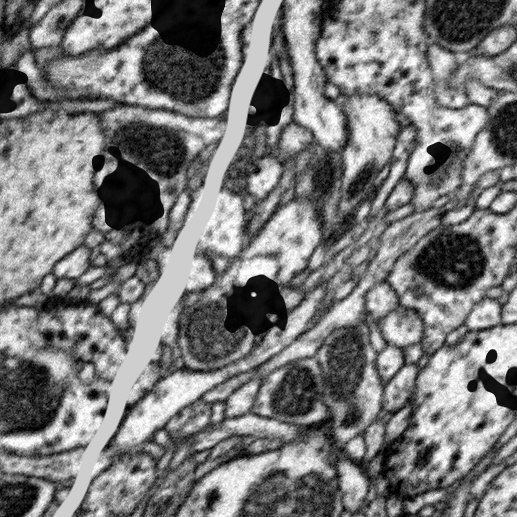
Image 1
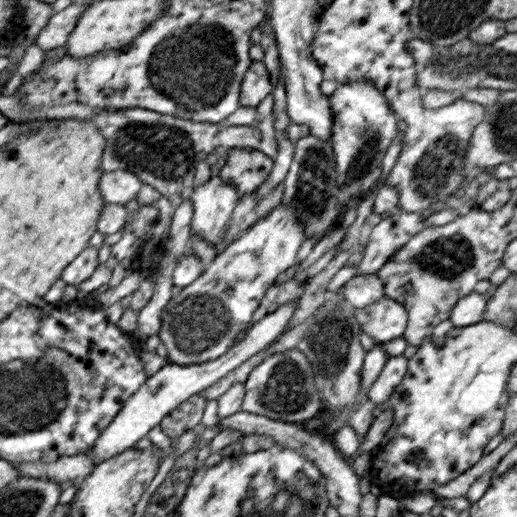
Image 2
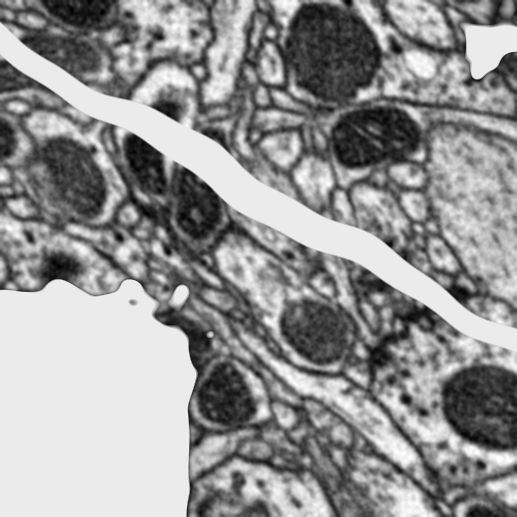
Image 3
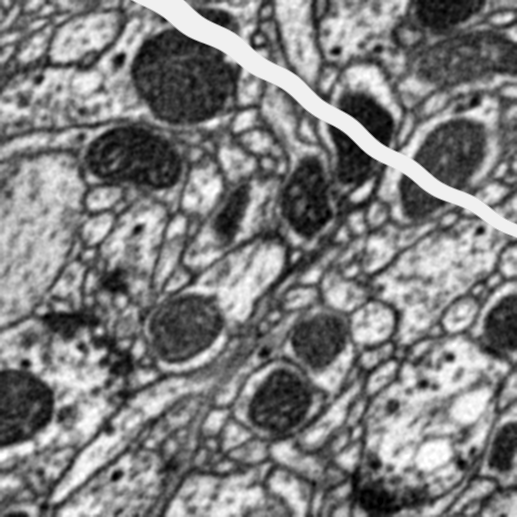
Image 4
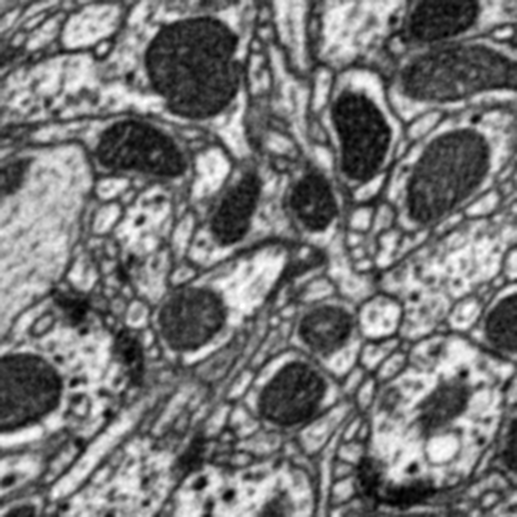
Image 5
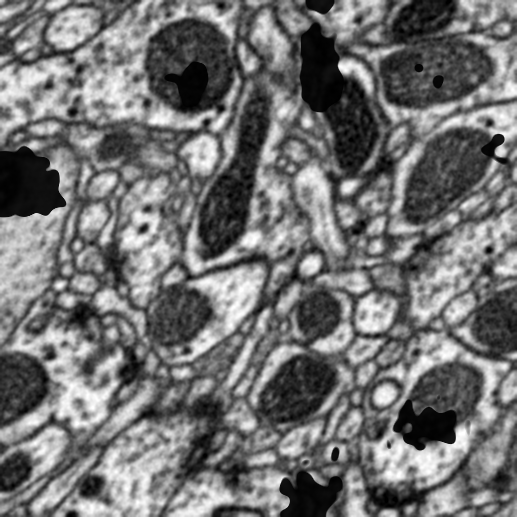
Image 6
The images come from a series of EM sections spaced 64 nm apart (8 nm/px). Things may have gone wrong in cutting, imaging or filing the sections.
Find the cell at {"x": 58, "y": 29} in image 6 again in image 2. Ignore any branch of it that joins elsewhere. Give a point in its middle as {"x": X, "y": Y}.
{"x": 110, "y": 24}

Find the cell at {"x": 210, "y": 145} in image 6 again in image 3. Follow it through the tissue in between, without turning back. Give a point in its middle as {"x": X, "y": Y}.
{"x": 314, "y": 178}

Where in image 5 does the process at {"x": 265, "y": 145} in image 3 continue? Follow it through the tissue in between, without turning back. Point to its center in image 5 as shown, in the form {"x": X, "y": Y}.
{"x": 182, "y": 53}

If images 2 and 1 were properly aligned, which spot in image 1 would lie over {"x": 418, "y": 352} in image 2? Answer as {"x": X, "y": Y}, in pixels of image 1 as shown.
{"x": 430, "y": 357}

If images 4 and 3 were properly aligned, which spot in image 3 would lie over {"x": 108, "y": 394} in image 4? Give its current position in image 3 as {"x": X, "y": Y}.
{"x": 391, "y": 391}

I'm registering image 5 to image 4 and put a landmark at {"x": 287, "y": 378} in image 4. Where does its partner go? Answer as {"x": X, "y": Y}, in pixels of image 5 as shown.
{"x": 297, "y": 370}

